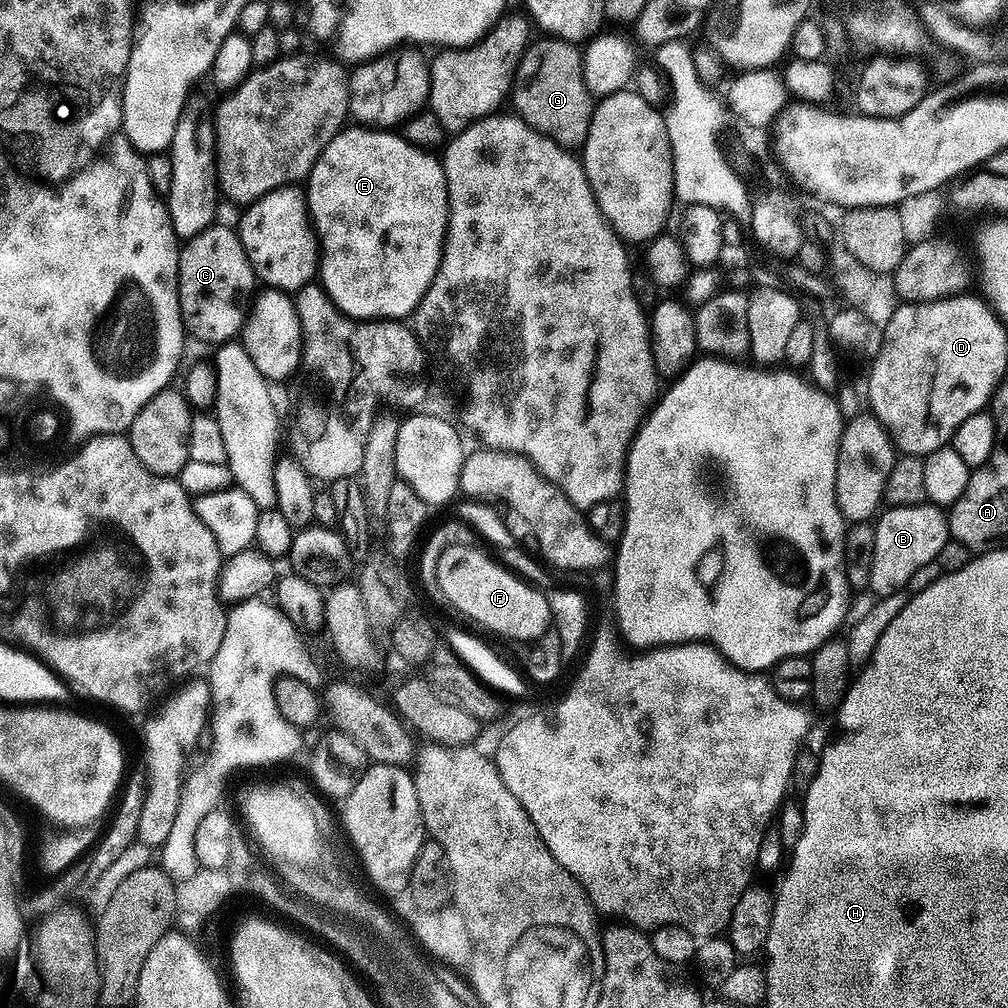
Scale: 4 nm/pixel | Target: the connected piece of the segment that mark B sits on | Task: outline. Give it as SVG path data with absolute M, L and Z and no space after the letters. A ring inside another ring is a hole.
M931 502L901 508L885 507L874 527L874 566L870 570L868 588L876 591L877 597L907 589L914 573L926 566L926 562L930 562L930 558L934 558L950 539L945 509Z

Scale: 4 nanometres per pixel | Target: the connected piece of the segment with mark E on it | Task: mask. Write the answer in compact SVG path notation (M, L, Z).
M348 126L328 143L326 150L322 150L318 162L314 162L312 172L306 181L306 199L308 218L312 222L313 230L316 231L316 241L320 243L318 280L328 292L328 297L332 299L333 304L355 320L400 320L411 317L422 294L426 294L426 290L432 284L444 249L444 232L448 229L448 187L444 177L444 166L437 157L435 160L432 155L429 149L411 144L409 140L404 139L403 135L395 131L367 126Z

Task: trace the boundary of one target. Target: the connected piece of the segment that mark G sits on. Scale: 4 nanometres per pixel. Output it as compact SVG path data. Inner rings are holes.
M545 35L544 40L539 40L539 38L533 39L529 43L527 50L522 54L522 58L518 62L516 67L516 76L512 79L512 90L510 93L510 104L513 104L515 115L520 116L525 120L528 125L534 130L538 130L542 135L548 136L554 142L558 142L564 148L571 148L573 150L579 149L582 142L586 138L586 134L590 130L590 122L592 121L592 109L594 107L594 97L586 86L586 78L584 77L584 58L581 52L581 49L577 47L575 43L571 40L559 40L557 36Z

